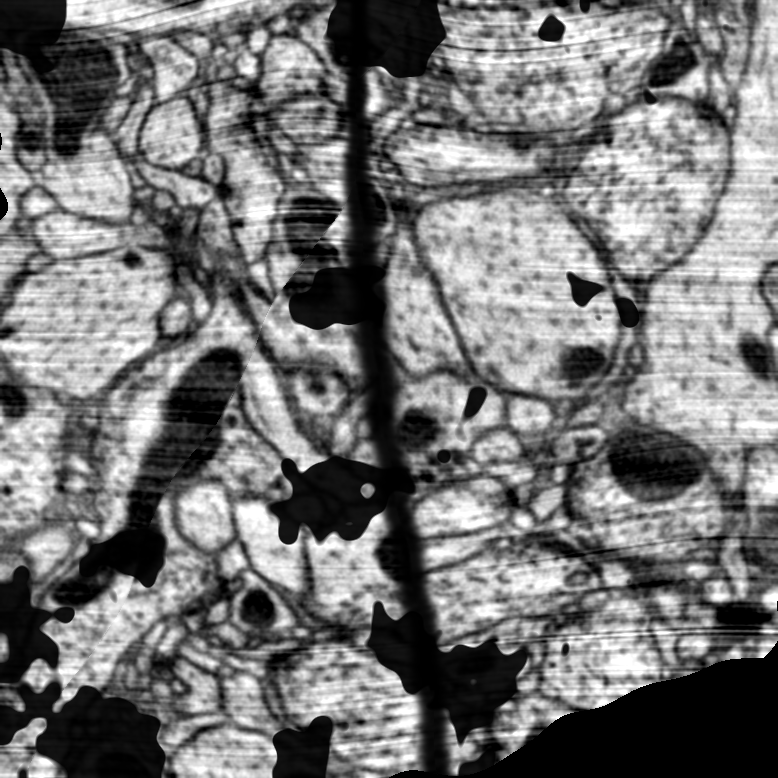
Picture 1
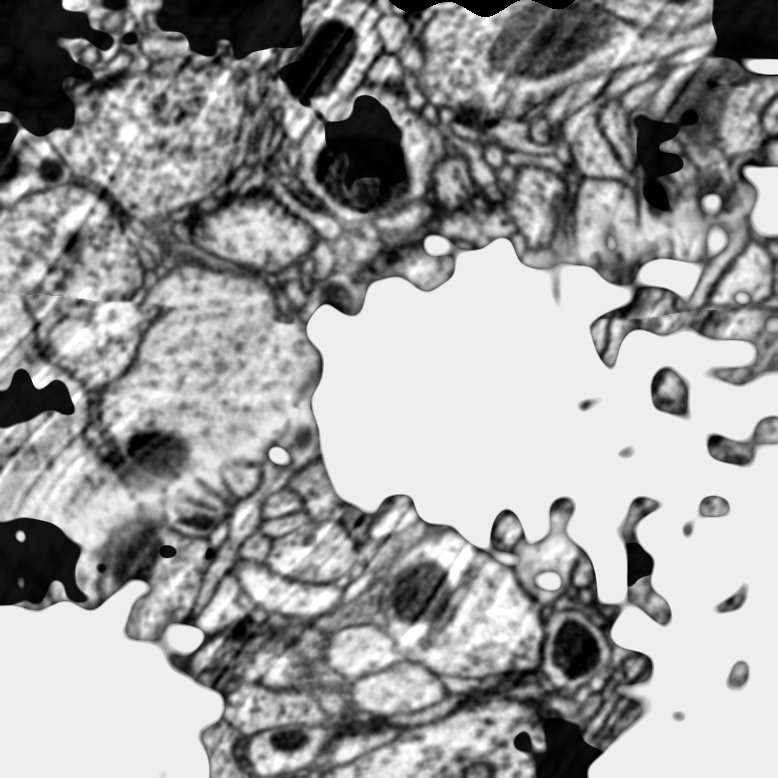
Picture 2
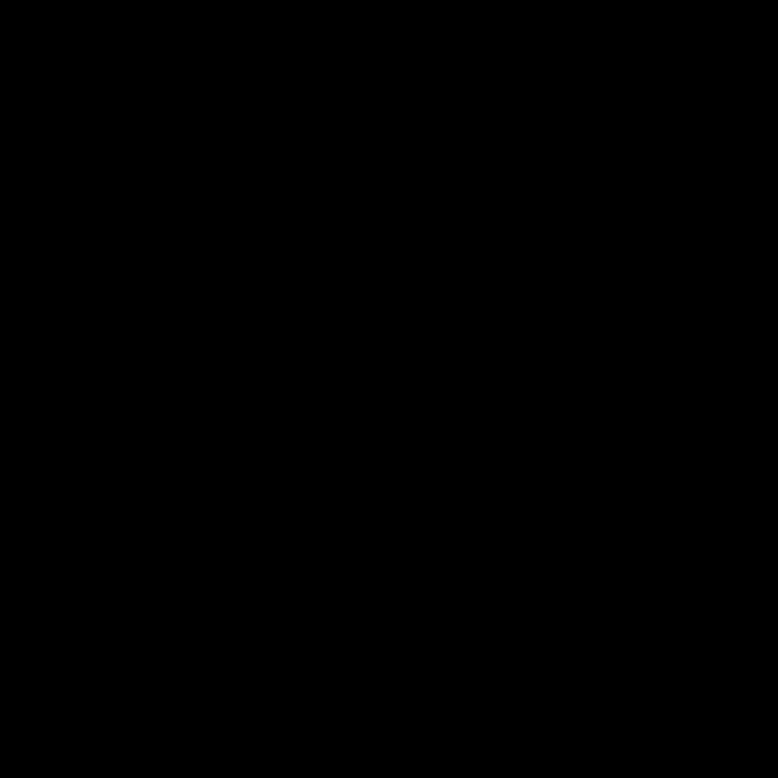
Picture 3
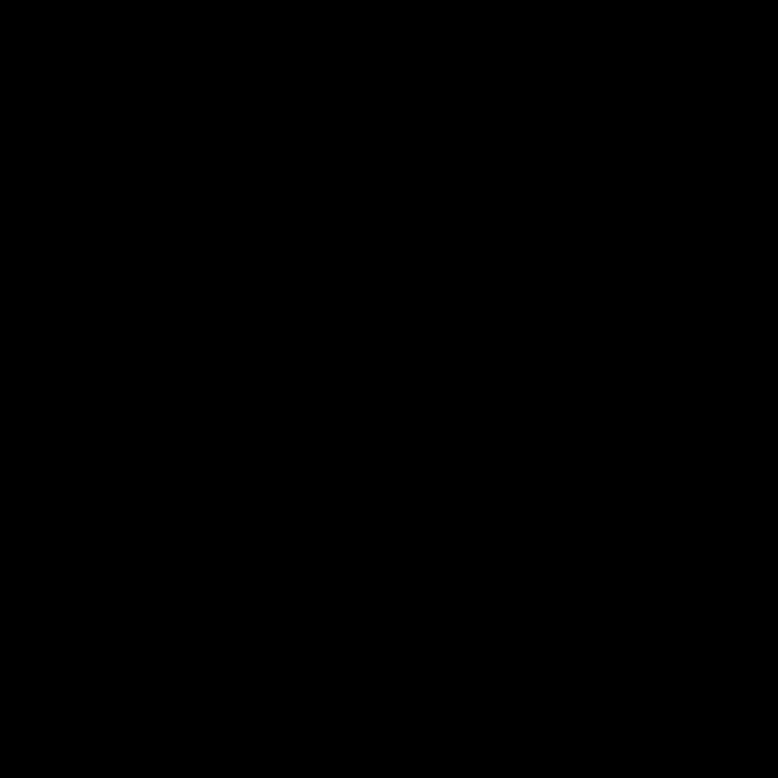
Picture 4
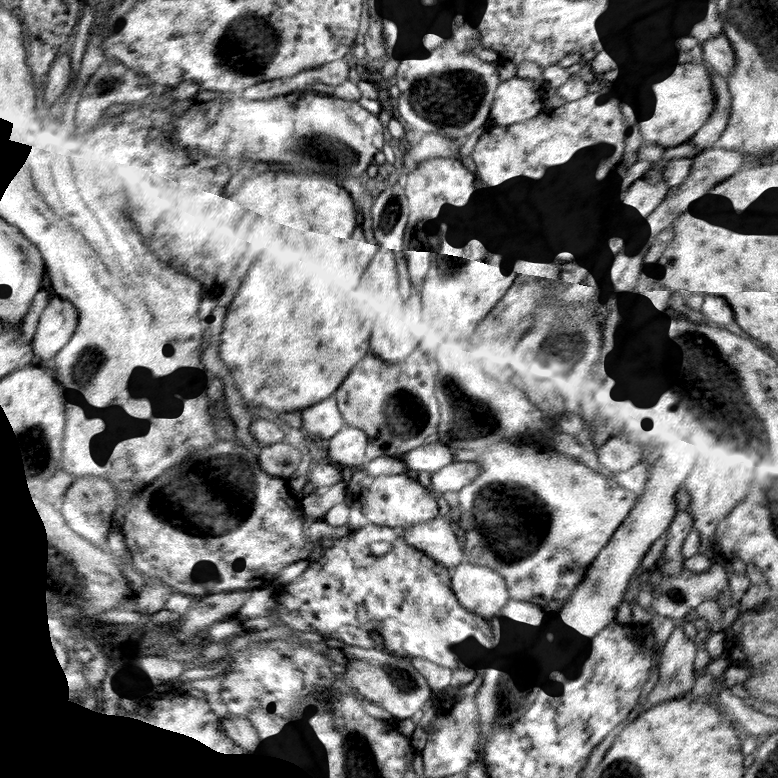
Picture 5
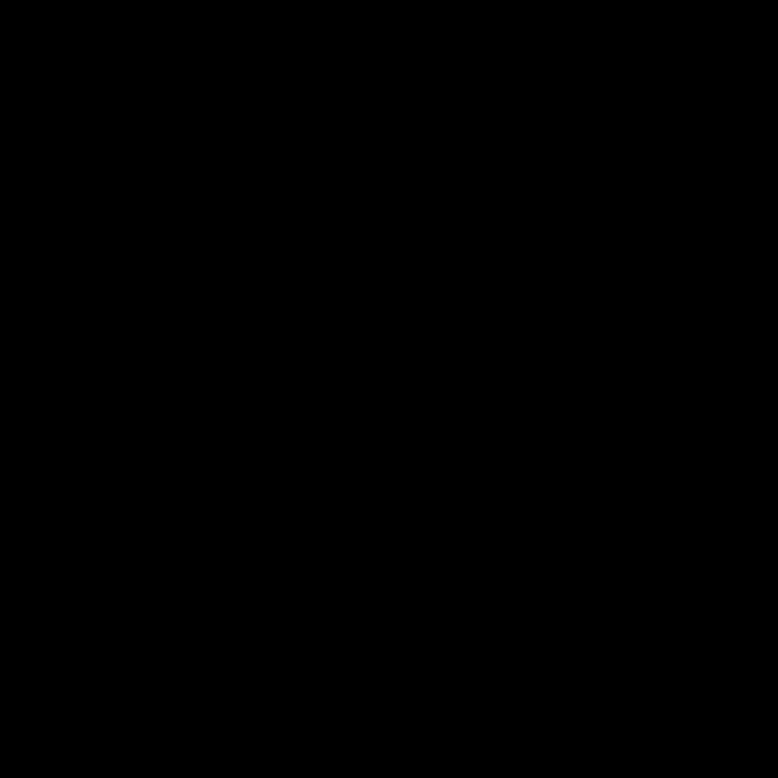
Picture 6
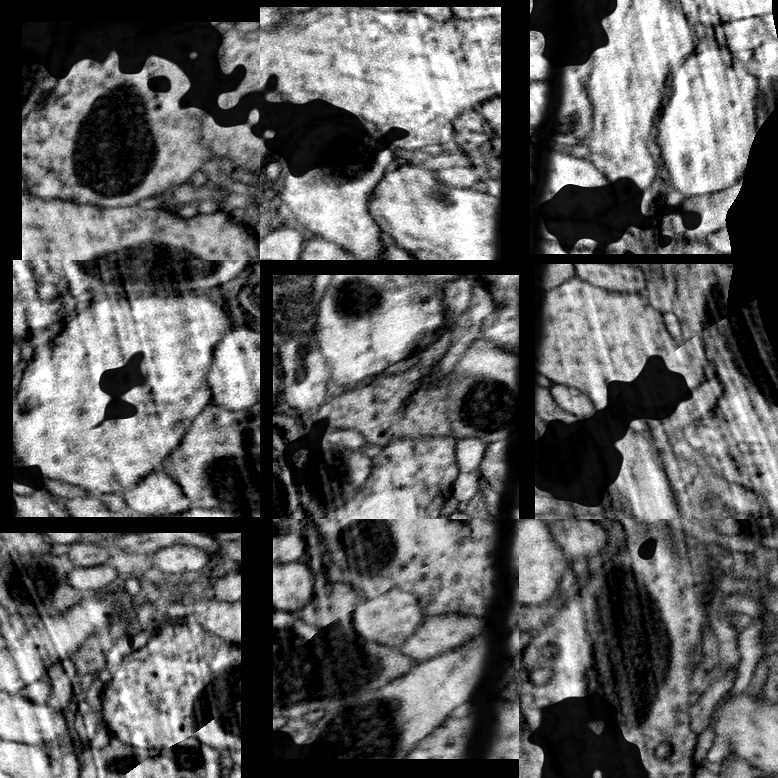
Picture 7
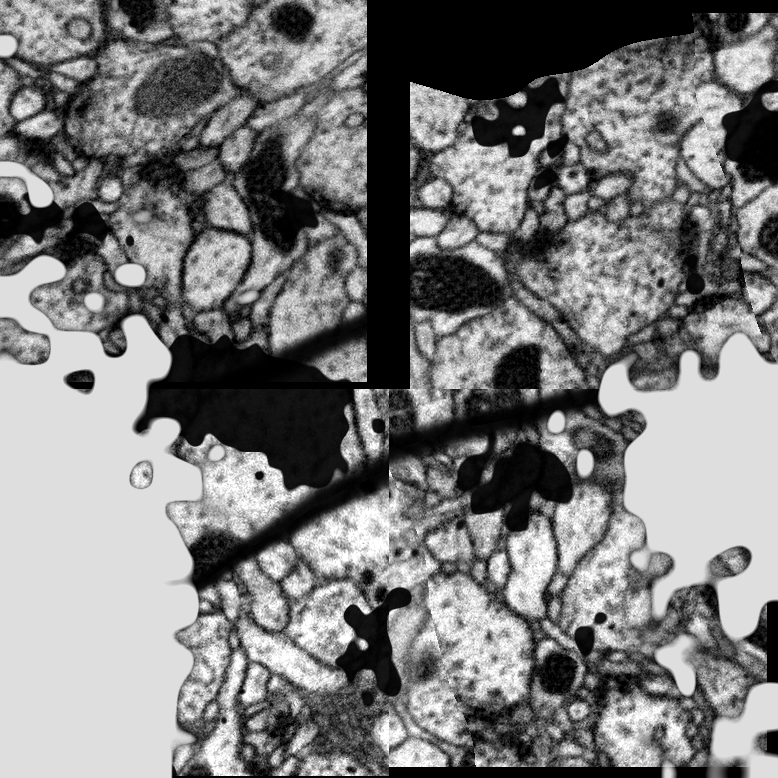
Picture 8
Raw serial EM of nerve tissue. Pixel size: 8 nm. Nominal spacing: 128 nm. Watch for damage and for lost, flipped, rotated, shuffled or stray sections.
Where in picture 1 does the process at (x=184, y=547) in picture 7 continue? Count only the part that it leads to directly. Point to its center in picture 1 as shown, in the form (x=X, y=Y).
(x=499, y=445)

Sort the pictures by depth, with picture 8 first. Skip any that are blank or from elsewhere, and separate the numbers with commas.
8, 2, 1, 5, 7

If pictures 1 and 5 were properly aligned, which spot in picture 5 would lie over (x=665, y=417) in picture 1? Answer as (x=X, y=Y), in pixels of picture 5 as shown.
(x=187, y=449)

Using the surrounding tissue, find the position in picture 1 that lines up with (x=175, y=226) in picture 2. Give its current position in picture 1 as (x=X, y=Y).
(x=532, y=149)

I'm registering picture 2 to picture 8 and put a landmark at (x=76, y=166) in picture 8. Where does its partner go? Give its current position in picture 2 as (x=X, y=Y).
(x=445, y=109)

